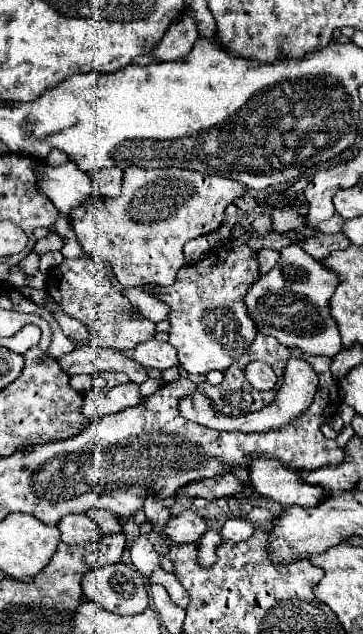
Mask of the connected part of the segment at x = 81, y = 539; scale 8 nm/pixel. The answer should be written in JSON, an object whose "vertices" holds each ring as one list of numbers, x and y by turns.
{"vertices":[[65,515,57,527,61,531,61,541,67,545,87,545,101,537,89,515]]}

